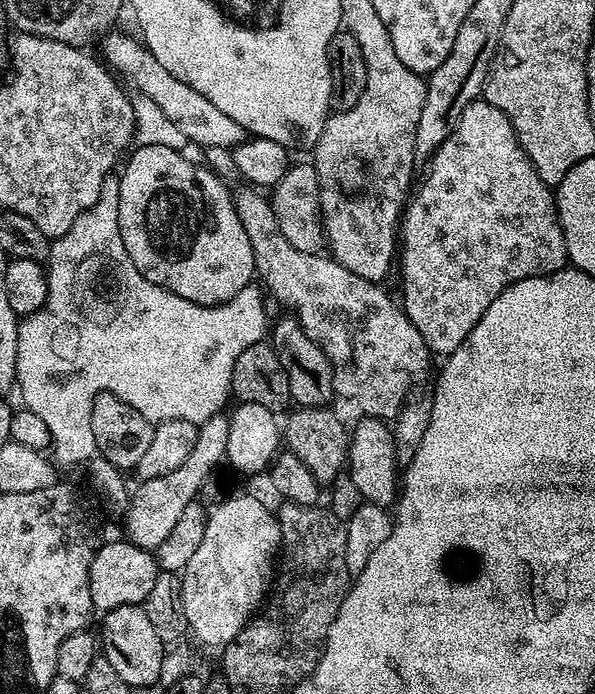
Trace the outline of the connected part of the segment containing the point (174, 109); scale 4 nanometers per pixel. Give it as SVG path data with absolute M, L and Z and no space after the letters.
M109 31L103 37L102 60L125 85L133 84L141 97L154 102L193 145L201 144L200 148L204 150L212 147L231 150L241 144L246 133L242 126L238 126L238 122L234 122L234 118L222 114L222 110L218 110L218 106L214 106L210 98L198 94L198 90L174 78L174 74L170 74L170 70L166 70L166 66L162 66L162 62L158 62L158 58L154 58L154 54L150 54L150 50L135 35L127 36L124 32L116 31Z

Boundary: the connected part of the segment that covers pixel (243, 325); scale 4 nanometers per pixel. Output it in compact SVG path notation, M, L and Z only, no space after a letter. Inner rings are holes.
M119 175L107 176L101 188L104 196L98 194L97 201L77 218L70 230L51 241L50 255L46 261L46 271L50 277L48 297L44 307L19 321L17 330L15 383L18 392L32 392L32 396L22 401L23 407L46 422L52 435L51 447L64 464L83 465L97 455L94 430L90 426L94 399L88 400L88 388L92 388L92 384L72 384L72 392L68 392L68 384L56 384L56 368L44 368L44 364L56 364L56 344L48 340L48 320L52 320L52 316L60 316L60 320L132 320L132 344L124 340L124 392L120 392L118 398L134 406L134 410L138 410L138 414L147 420L185 420L198 426L206 423L211 416L219 416L225 411L224 403L230 400L234 362L238 362L238 354L242 354L246 346L261 343L270 328L270 319L264 313L265 297L259 287L238 290L238 294L234 294L234 298L225 304L195 304L148 281L134 266L130 254L126 254L126 246L120 237L120 182ZM56 304L64 304L64 308L56 312ZM34 322L39 322L40 332L36 332Z

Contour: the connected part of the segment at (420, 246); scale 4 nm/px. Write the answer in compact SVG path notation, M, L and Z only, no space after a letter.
M483 98L475 100L470 102L470 106L466 106L466 110L462 110L462 118L458 118L450 138L446 138L446 142L442 142L442 146L438 146L438 150L427 161L426 167L428 167L428 173L425 174L420 189L417 192L415 189L411 193L402 213L402 227L398 232L399 239L402 241L402 247L398 252L400 280L404 283L402 307L408 316L408 321L416 327L418 334L422 334L428 349L433 353L447 354L458 350L458 346L467 338L470 330L474 330L474 326L482 318L486 306L490 306L490 302L494 302L494 298L498 298L498 294L502 294L504 288L509 288L510 285L519 280L534 278L535 276L549 276L551 272L557 272L559 268L565 267L568 251L566 250L560 219L556 213L556 197L553 189L546 182L542 182L542 178L538 178L536 167L533 166L528 155L522 150L522 146L510 126L510 118L506 118L506 114L502 114L502 110L498 110L498 106L490 106L488 100Z

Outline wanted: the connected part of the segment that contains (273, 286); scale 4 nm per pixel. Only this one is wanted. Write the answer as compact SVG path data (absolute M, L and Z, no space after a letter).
M244 186L239 193L235 193L236 213L242 222L242 230L246 230L246 238L250 238L250 246L254 250L256 276L259 283L266 289L267 295L284 304L284 308L291 310L296 305L296 288L328 288L328 280L336 276L336 272L346 271L328 254L303 252L294 250L290 242L286 242L286 234L278 226L278 218L272 209L271 199L263 191L252 186Z

